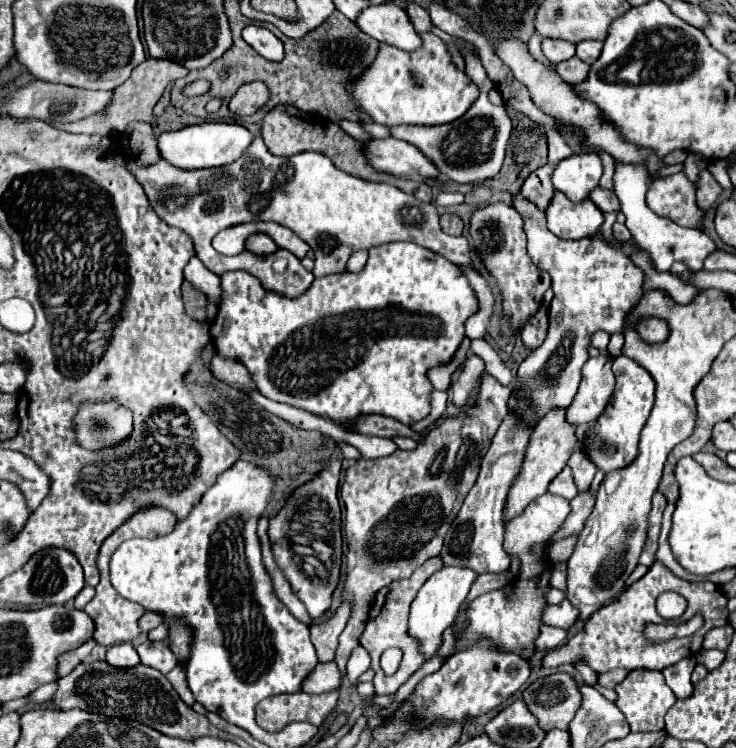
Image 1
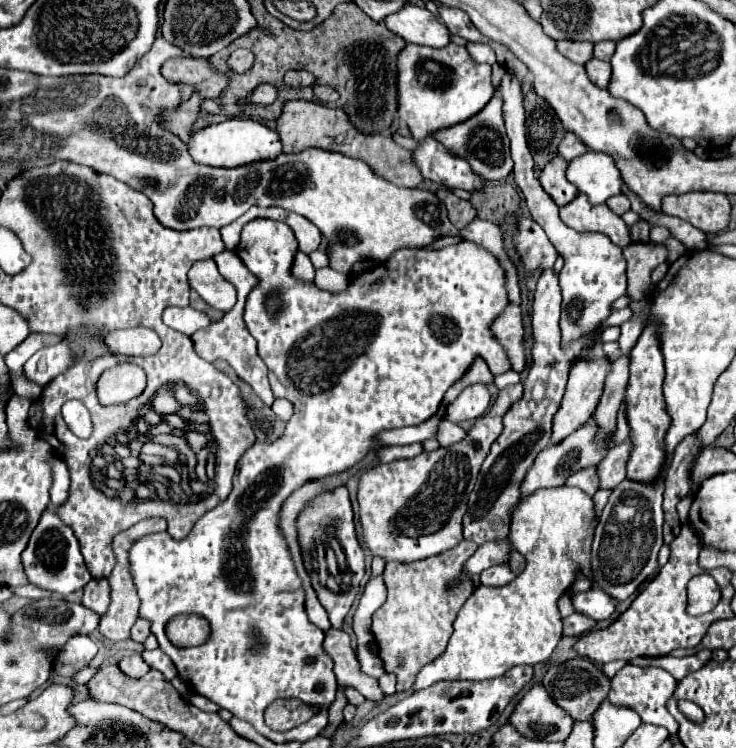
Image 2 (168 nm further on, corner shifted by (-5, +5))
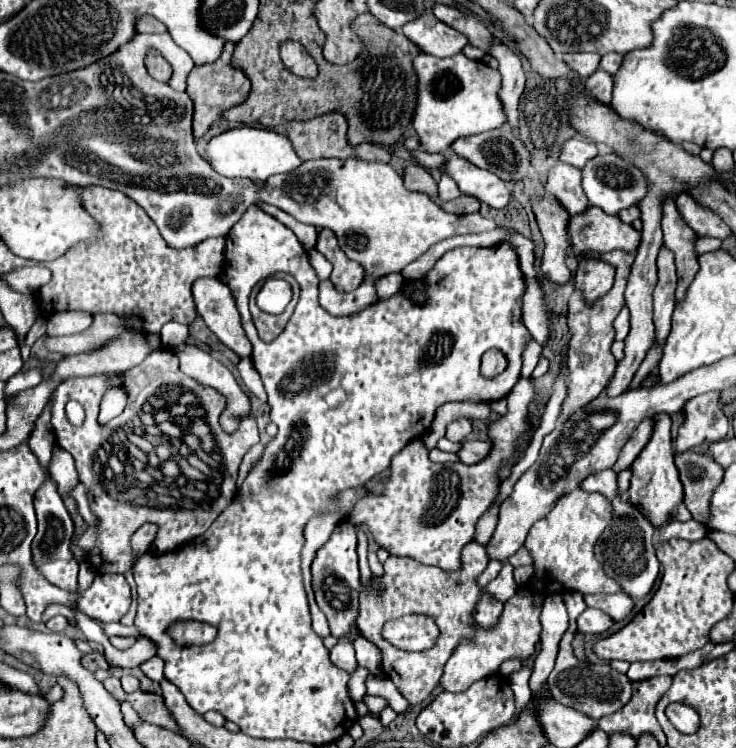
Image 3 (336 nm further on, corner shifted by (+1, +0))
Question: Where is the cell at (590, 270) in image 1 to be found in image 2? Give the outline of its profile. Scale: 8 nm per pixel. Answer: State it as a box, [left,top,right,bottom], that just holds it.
[496,68,626,348]

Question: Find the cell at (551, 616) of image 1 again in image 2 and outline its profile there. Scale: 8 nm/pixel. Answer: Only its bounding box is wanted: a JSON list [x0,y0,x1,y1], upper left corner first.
[572,588,616,620]

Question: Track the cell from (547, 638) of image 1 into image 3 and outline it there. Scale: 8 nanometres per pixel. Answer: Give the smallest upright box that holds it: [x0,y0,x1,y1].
[578,609,614,633]

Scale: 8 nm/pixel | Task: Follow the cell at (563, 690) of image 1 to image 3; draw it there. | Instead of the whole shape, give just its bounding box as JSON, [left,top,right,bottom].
[548,591,630,719]

